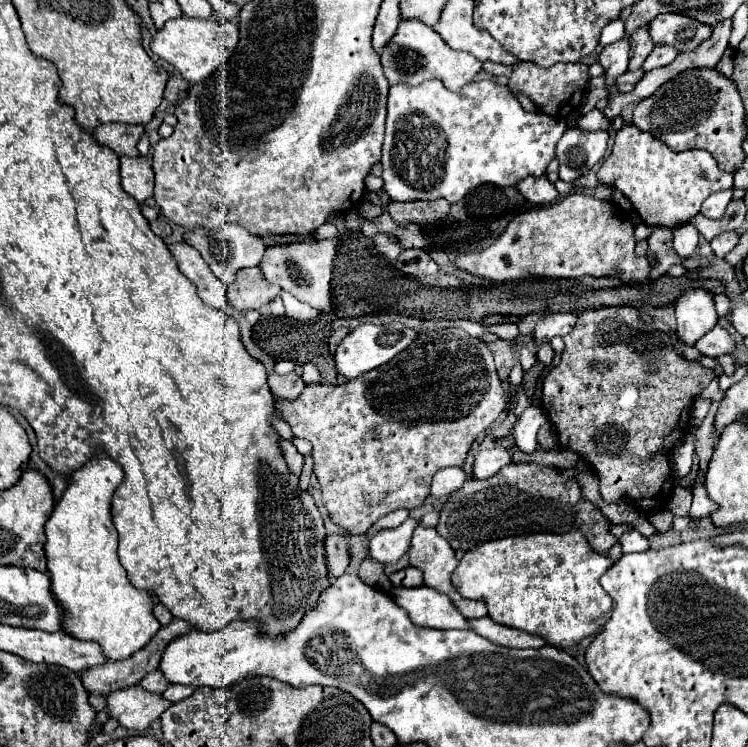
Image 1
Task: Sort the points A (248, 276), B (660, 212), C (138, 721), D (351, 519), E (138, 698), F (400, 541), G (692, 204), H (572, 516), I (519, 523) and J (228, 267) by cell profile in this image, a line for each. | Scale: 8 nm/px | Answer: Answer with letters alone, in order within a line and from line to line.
A
B G
C E
D
F
H I
J

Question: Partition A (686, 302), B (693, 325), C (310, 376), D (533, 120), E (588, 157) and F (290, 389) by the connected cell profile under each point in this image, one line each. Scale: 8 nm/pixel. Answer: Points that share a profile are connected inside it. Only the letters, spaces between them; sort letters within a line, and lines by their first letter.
A B
C
D
E
F

